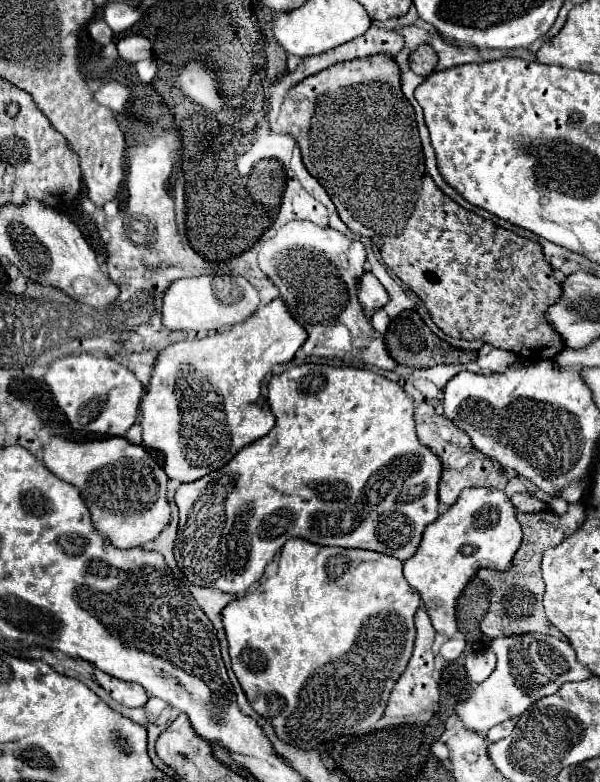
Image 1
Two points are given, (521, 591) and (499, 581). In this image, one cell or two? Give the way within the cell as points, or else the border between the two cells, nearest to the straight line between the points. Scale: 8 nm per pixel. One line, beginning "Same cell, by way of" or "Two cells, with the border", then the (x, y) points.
Same cell, by way of (510, 589)

